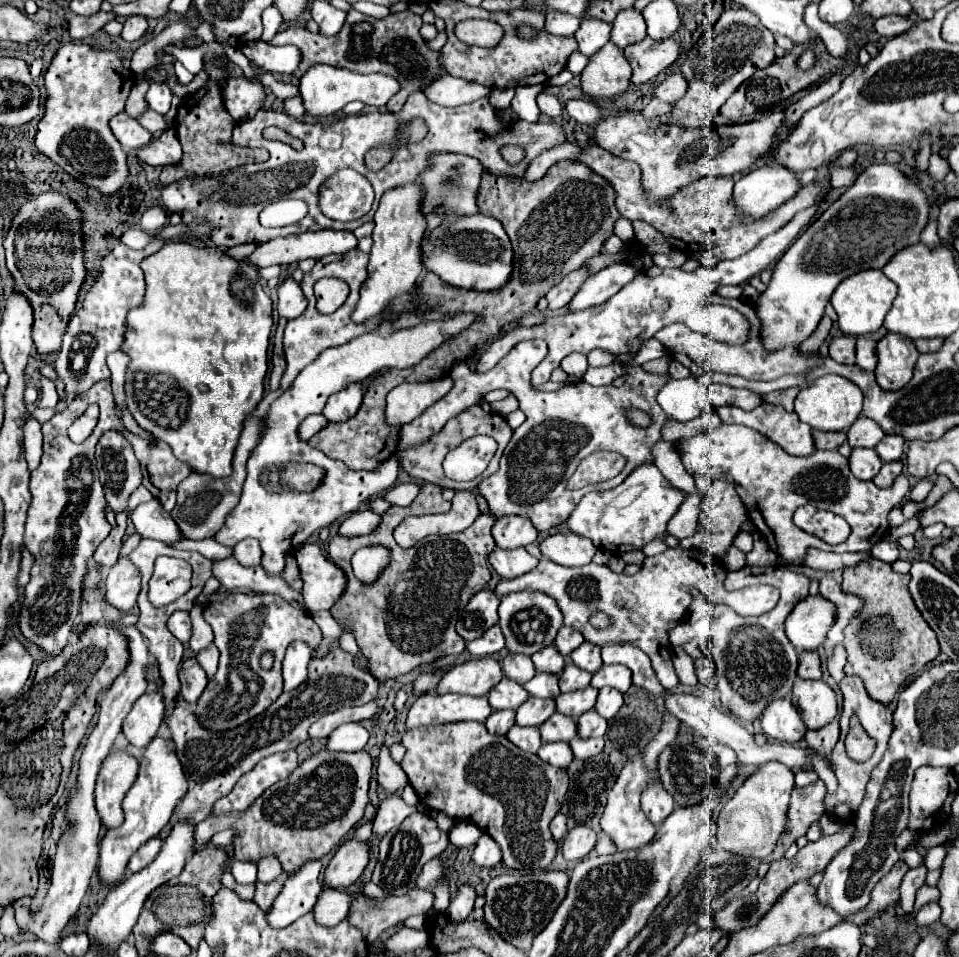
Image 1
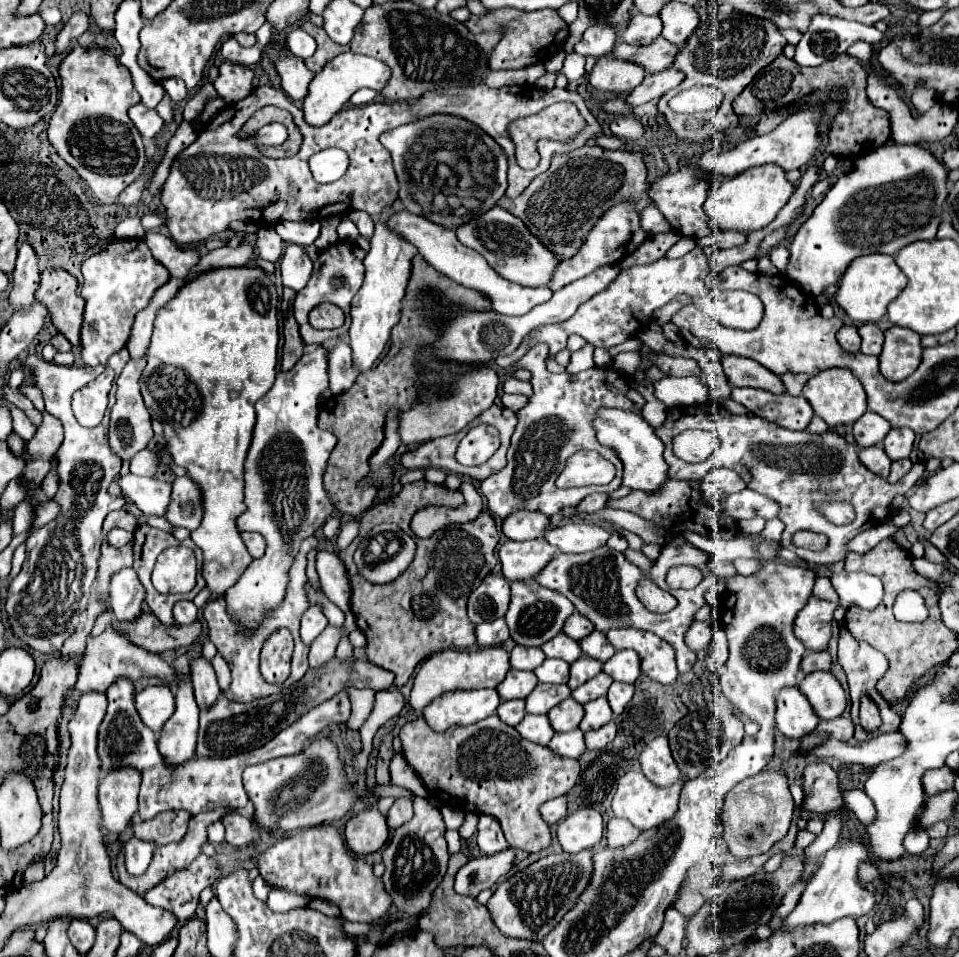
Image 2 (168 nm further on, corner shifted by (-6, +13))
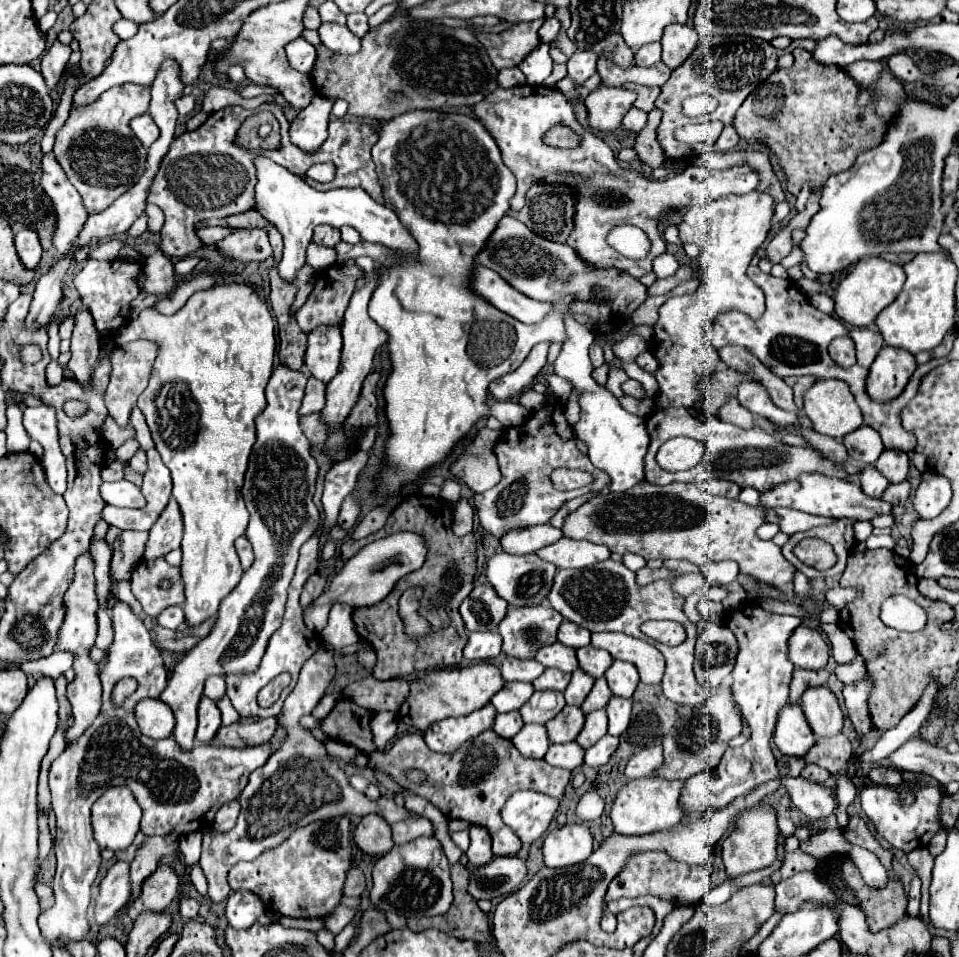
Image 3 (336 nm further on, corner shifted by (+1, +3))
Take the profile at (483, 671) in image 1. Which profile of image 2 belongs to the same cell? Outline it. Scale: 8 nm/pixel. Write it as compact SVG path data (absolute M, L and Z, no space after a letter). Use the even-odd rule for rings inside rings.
M486 647L478 651L460 651L460 649L446 649L432 657L428 657L414 679L410 705L416 711L422 711L426 703L432 699L452 691L452 689L482 689L482 687L496 687L506 673L510 671L510 653L504 647Z

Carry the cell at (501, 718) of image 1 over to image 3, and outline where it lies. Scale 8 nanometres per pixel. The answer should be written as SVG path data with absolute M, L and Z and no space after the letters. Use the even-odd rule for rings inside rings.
M511 711L511 713L495 717L493 731L503 739L513 739L521 731L521 727L523 727L523 719L521 719L519 711Z

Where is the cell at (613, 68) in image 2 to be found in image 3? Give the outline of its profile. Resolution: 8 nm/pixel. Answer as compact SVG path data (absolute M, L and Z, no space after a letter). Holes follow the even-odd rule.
M601 85L597 91L589 93L585 99L587 121L591 129L601 133L611 133L621 127L623 117L633 107L635 93L623 87L607 87Z

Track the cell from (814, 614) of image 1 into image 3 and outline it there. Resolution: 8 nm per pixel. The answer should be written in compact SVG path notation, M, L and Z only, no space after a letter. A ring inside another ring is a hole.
M799 625L789 641L789 661L799 669L825 669L829 647L817 629Z

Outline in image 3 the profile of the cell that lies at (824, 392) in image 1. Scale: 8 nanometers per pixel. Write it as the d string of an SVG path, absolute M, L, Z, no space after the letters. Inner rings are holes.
M819 379L805 393L805 415L811 419L813 429L833 439L843 439L847 433L863 425L861 409L845 381Z

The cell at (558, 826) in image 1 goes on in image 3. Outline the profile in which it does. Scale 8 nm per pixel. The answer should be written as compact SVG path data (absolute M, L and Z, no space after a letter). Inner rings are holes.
M523 789L513 793L513 797L503 805L501 819L521 839L523 851L527 851L527 847L547 831L557 809L557 799L533 789Z

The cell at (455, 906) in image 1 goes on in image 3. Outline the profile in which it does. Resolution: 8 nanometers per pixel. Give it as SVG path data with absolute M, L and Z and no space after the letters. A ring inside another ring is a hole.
M517 855L495 857L489 865L483 865L471 873L469 893L475 899L493 899L499 895L509 895L521 887L525 875L525 859Z

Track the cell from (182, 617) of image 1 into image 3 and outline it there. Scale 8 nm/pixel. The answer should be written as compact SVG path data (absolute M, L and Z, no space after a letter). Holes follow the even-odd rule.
M179 605L175 607L167 607L163 613L159 613L157 617L157 623L161 627L167 627L167 629L177 629L181 623L185 621L185 615L183 615L183 609Z

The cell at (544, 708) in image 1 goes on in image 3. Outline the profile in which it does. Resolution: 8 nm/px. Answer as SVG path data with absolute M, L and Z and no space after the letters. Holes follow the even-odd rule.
M535 691L533 697L521 707L521 715L523 715L523 721L525 723L541 723L541 725L545 725L549 719L553 719L565 707L563 693L557 693L557 707L555 709L549 709L549 711L541 711L537 707L539 699L541 699L541 691Z

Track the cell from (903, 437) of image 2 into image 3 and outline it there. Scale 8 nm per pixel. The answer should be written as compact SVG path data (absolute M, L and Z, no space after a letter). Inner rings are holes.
M885 449L881 457L877 459L875 467L891 483L901 483L907 479L907 473L909 473L909 457L907 453L897 451L897 449Z

